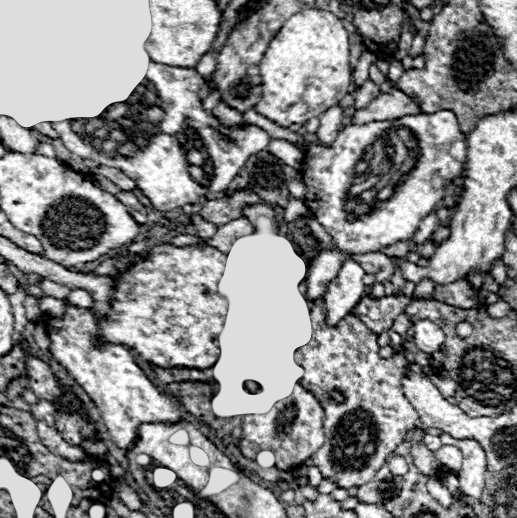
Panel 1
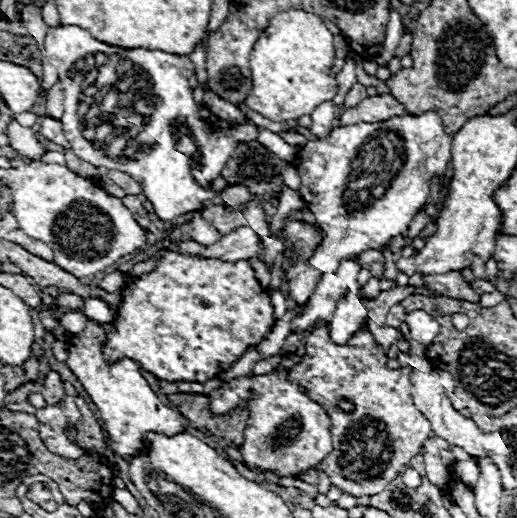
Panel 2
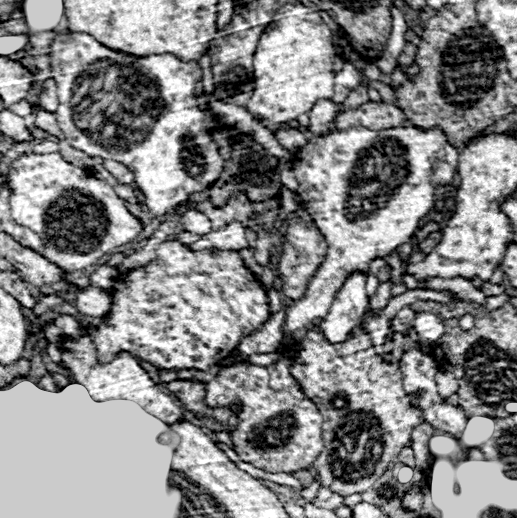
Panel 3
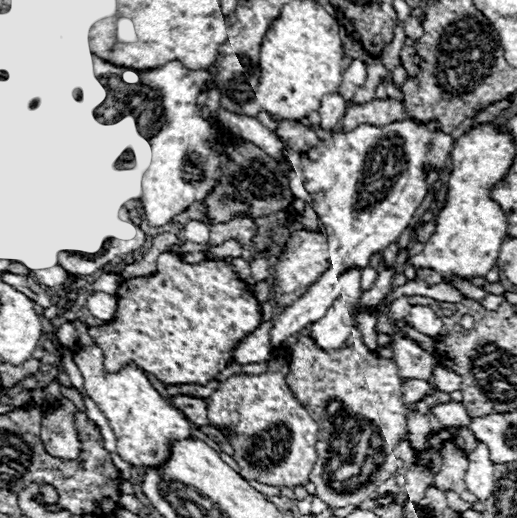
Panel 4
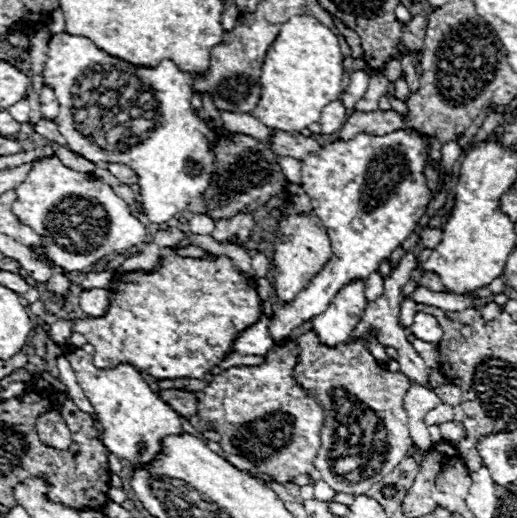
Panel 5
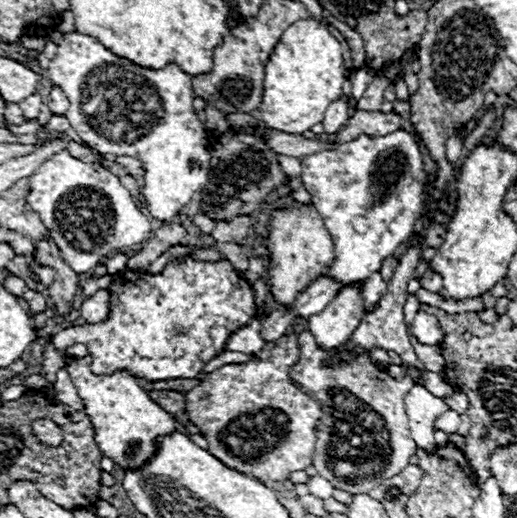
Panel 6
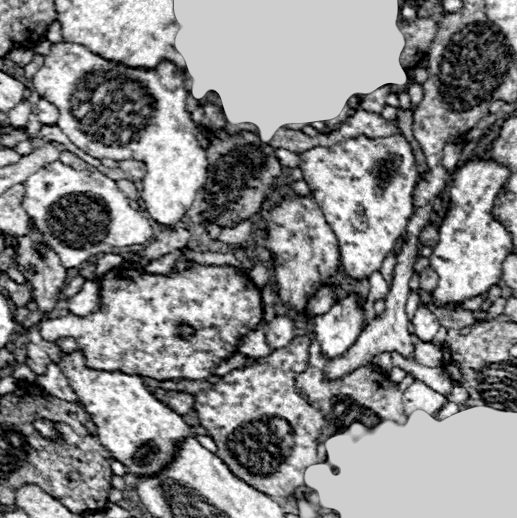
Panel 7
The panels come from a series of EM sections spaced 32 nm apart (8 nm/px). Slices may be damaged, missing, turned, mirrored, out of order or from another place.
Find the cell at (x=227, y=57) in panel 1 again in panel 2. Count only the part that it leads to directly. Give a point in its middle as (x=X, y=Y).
(x=228, y=52)

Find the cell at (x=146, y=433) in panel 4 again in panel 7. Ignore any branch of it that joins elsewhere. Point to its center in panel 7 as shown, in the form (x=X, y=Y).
(x=142, y=433)

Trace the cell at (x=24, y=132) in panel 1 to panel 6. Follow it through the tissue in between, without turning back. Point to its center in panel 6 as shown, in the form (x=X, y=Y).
(x=14, y=113)

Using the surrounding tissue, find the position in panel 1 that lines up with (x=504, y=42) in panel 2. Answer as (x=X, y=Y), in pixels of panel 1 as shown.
(x=516, y=46)

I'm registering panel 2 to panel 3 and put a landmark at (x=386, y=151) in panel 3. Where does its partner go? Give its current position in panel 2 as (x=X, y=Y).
(x=384, y=144)

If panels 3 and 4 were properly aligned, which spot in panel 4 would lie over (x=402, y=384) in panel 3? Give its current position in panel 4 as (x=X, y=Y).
(x=397, y=377)

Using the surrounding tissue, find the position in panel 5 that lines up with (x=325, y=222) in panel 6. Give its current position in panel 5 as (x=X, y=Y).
(x=324, y=223)

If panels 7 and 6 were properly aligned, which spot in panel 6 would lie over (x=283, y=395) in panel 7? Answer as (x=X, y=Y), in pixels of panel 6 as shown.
(x=274, y=386)

